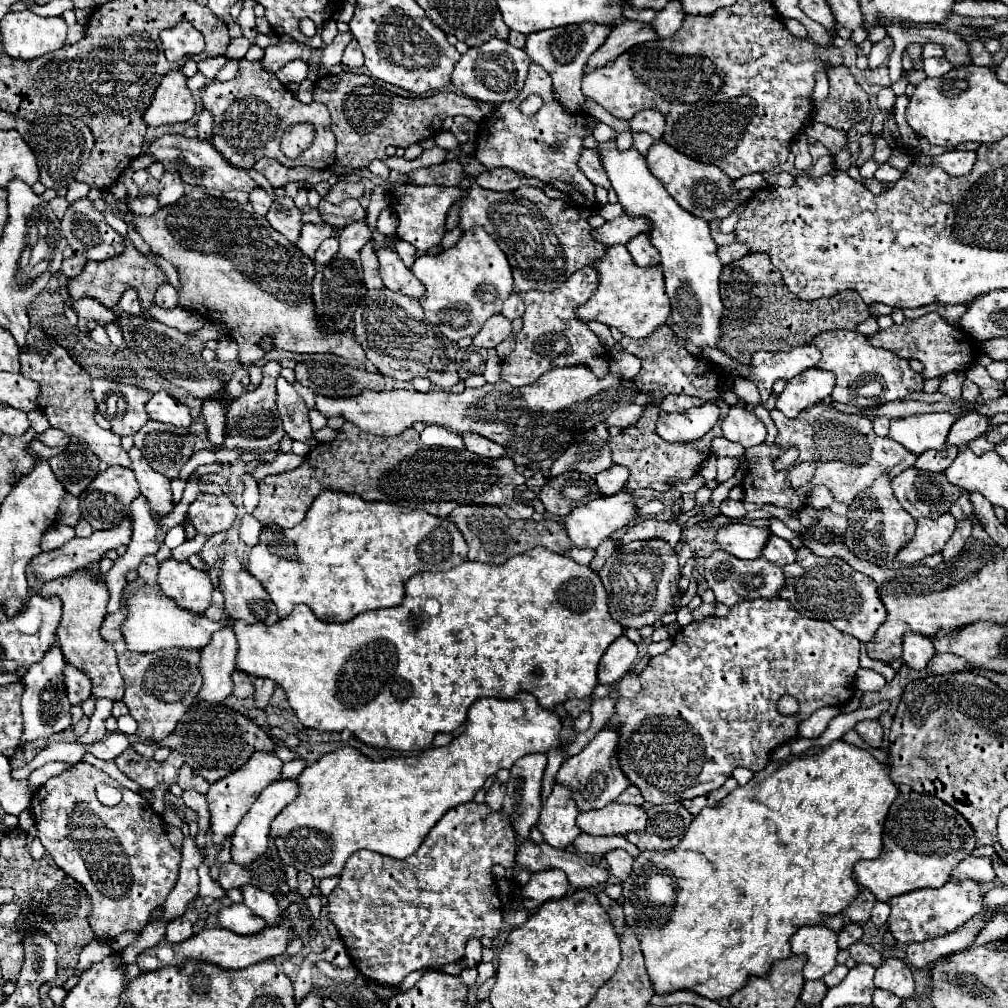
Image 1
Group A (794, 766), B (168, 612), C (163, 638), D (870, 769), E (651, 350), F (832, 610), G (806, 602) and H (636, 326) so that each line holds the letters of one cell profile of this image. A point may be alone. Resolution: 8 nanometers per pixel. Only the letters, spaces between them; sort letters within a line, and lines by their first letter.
A D
B C
E
F G
H

